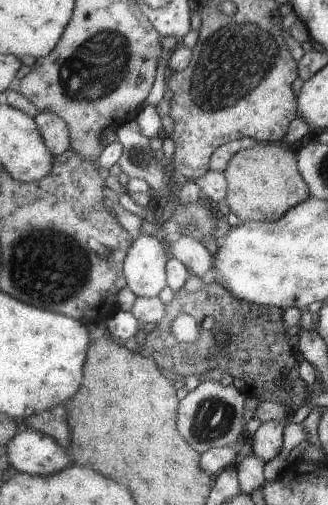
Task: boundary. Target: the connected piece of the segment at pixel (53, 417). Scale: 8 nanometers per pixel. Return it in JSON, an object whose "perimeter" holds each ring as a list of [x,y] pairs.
{"perimeter":[[[56,406],[56,410],[47,410],[26,418],[26,424],[29,428],[34,428],[40,432],[53,436],[60,446],[68,448],[72,440],[72,430],[66,420],[66,408]]]}

